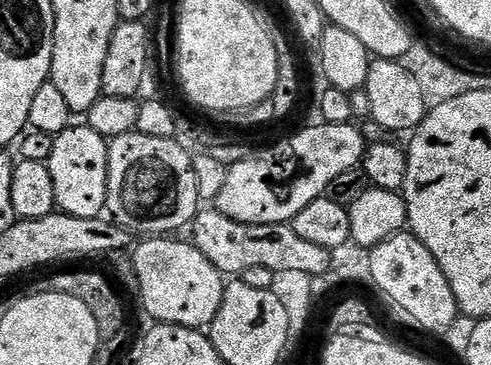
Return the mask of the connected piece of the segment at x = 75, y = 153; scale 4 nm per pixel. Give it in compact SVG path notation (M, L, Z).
M87 126L65 128L53 140L54 149L47 163L51 182L55 182L57 208L75 218L98 219L106 211L109 141Z

